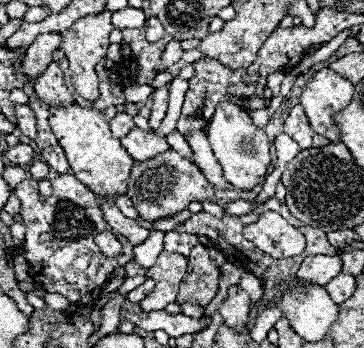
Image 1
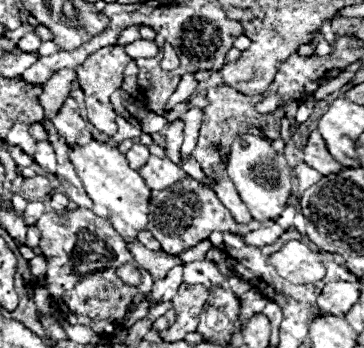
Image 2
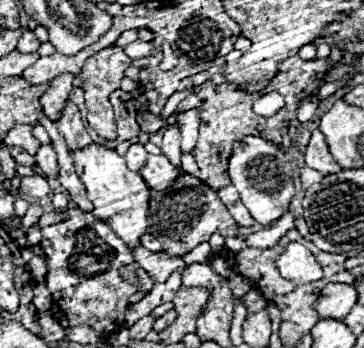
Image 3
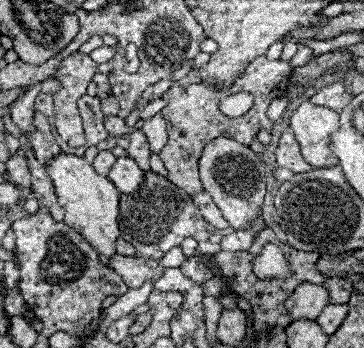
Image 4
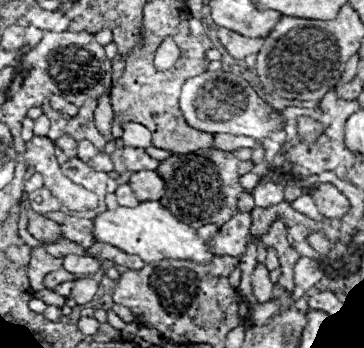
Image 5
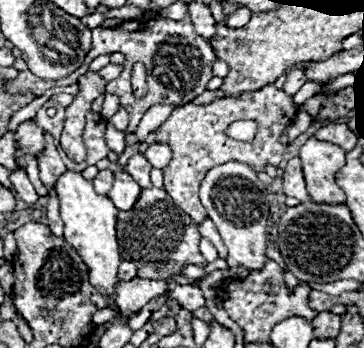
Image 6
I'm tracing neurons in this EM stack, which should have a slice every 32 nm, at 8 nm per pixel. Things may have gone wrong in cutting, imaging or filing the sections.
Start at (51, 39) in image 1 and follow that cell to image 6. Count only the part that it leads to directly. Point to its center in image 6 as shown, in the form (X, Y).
(30, 139)

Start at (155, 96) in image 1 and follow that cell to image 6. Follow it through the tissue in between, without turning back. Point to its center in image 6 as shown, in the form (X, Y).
(137, 167)

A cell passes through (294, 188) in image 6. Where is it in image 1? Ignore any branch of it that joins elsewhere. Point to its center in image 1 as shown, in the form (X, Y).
(297, 126)

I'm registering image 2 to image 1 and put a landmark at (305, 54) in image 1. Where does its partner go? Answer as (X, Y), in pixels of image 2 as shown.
(321, 80)

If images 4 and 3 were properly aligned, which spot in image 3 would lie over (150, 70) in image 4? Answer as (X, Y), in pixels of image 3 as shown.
(183, 67)

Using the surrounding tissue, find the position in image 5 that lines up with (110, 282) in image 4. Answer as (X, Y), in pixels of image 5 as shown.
(221, 265)

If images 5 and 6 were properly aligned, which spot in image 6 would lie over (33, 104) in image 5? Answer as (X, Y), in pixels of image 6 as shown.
(125, 51)

